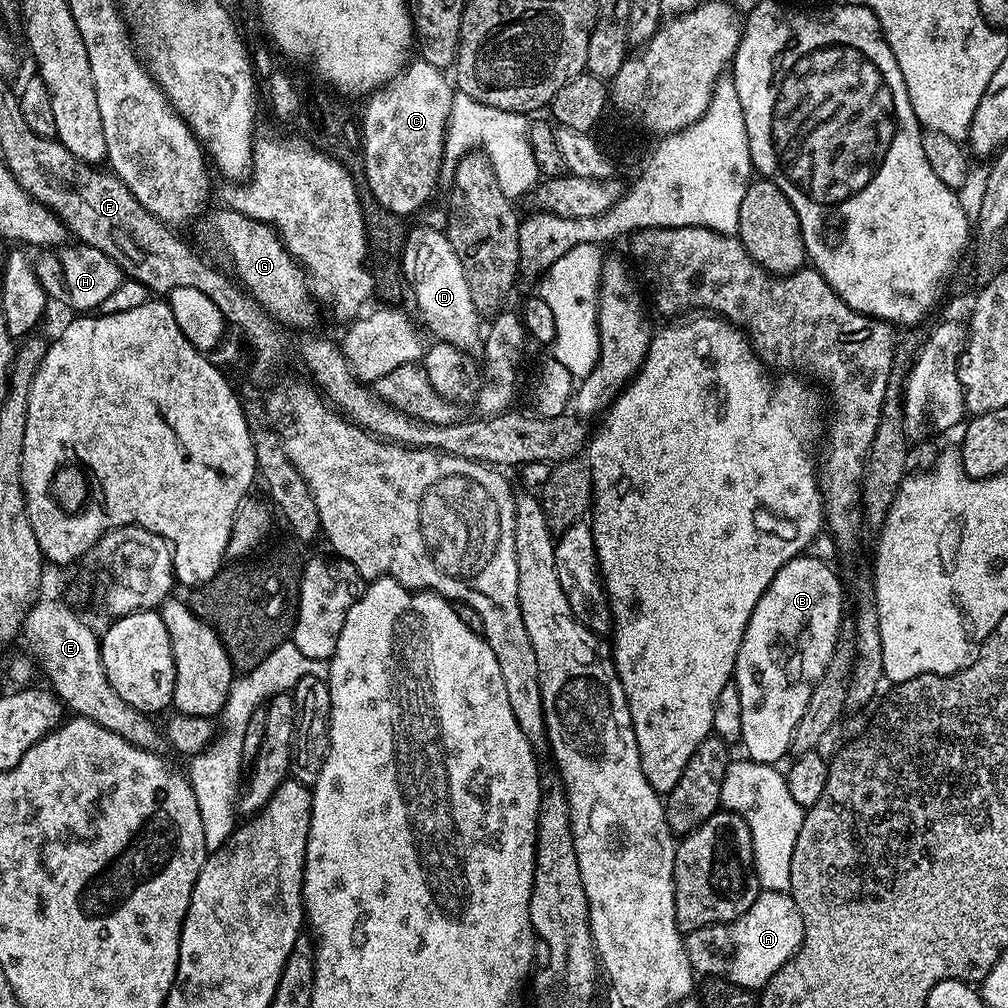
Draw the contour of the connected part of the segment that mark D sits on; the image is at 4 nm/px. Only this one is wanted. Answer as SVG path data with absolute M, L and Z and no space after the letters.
M420 226L412 229L404 244L400 266L403 275L414 284L414 296L422 318L441 343L458 346L473 353L482 344L482 324L478 318L477 301L470 295L462 262L458 259L445 231Z

